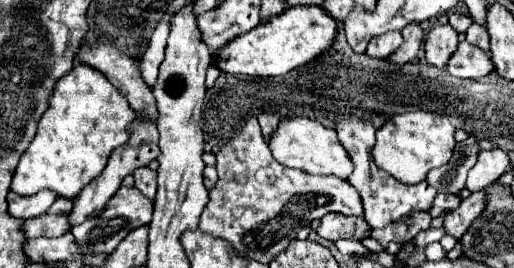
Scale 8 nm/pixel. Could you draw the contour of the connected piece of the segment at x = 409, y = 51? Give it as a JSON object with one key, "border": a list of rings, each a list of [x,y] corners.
{"border":[[[409,25],[401,33],[403,33],[401,47],[395,53],[391,53],[387,59],[387,63],[391,63],[391,65],[411,63],[421,47],[421,41],[423,41],[423,29],[419,25]]]}

